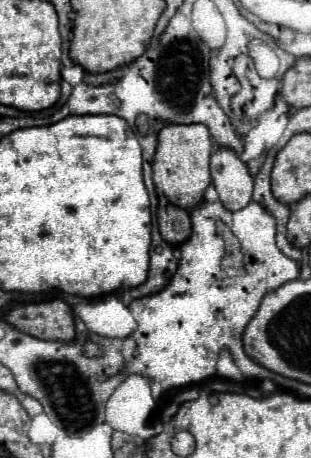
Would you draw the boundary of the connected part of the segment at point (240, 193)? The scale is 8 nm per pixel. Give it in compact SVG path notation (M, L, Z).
M216 148L210 158L212 184L220 196L220 202L228 210L240 210L252 200L254 180L248 174L246 164L230 148Z

